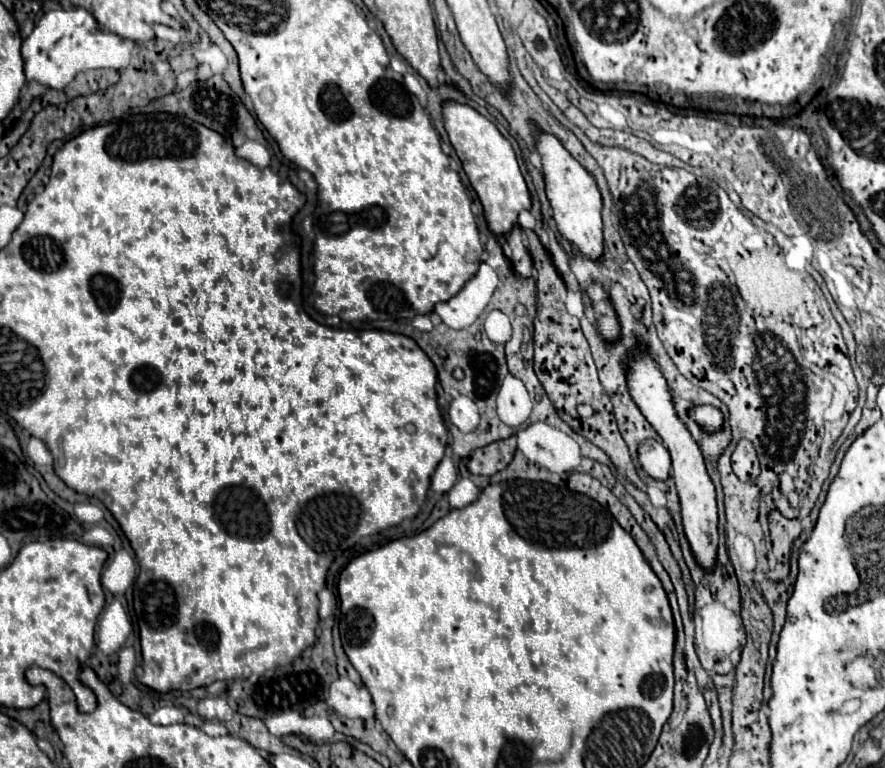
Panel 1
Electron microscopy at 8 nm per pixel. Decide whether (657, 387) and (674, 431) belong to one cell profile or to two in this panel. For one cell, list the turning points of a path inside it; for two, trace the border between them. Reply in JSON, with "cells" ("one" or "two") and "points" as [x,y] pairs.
{"cells":"one","points":[[658,409]]}

